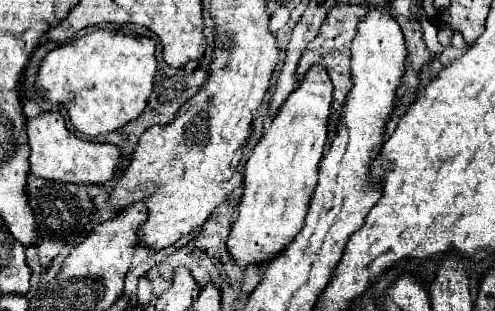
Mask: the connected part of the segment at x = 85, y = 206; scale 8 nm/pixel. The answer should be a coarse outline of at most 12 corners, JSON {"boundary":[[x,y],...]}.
{"boundary":[[30,176],[42,238],[78,244],[100,222],[84,184]]}

